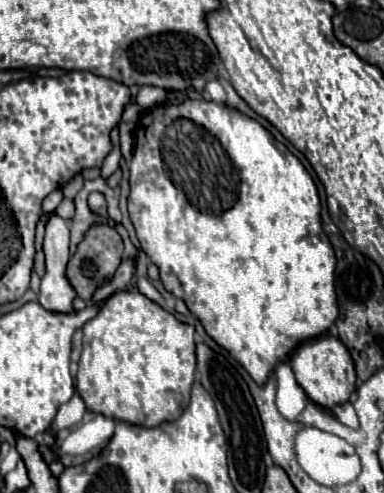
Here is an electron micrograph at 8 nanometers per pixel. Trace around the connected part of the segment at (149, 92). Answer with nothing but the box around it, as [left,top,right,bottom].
[135,86,167,108]

